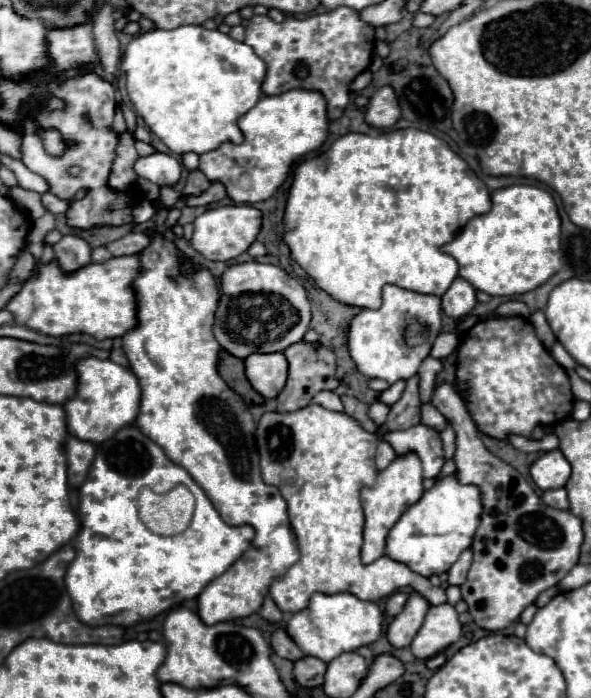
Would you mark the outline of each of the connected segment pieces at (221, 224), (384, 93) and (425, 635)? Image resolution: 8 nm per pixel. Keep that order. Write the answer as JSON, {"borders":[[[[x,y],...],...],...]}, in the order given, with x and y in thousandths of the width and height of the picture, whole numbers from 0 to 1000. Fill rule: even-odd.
{"borders":[[[[372,294],[345,302],[328,317],[325,354],[355,374],[386,374],[413,362],[443,325],[443,305],[426,294]]],[[[643,125],[623,153],[619,153],[619,176],[640,185],[657,185],[663,182],[670,173],[677,170],[677,153],[673,153],[673,142],[663,125]]],[[[748,864],[724,872],[721,887],[704,907],[694,930],[707,944],[728,944],[761,921],[775,918],[778,907],[782,895],[775,890],[772,872],[761,864]]]]}

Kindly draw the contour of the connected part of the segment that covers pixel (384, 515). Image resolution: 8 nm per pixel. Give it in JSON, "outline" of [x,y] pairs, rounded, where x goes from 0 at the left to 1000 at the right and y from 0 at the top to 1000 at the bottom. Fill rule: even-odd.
{"outline":[[[687,649],[673,652],[653,672],[640,675],[636,695],[613,698],[613,726],[619,738],[619,752],[616,752],[616,781],[613,781],[613,807],[629,807],[633,801],[650,795],[653,787],[653,766],[660,755],[677,744],[680,732],[687,726],[701,723],[714,712],[714,663],[704,649]]]}

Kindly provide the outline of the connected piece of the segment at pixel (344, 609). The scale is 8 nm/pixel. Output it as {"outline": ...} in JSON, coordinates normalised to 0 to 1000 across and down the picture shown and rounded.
{"outline":[[[531,850],[518,872],[484,884],[484,901],[514,938],[558,950],[575,936],[602,933],[613,924],[633,921],[646,904],[646,875],[629,861],[613,861],[596,850]]]}

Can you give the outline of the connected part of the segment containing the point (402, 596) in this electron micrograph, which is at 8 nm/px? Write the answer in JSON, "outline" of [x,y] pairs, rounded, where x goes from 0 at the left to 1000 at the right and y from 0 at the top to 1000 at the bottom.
{"outline":[[[677,847],[667,850],[667,852],[660,852],[657,861],[653,861],[653,881],[657,884],[670,884],[680,875],[687,858],[690,858],[690,852],[687,850],[677,850]]]}

